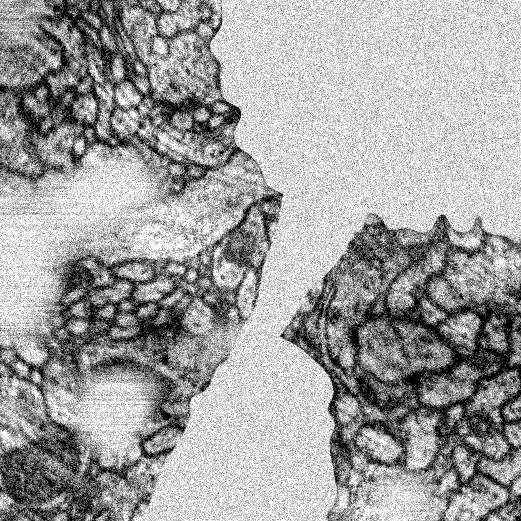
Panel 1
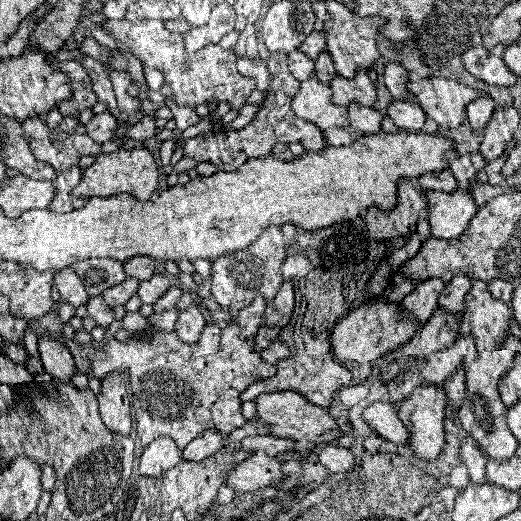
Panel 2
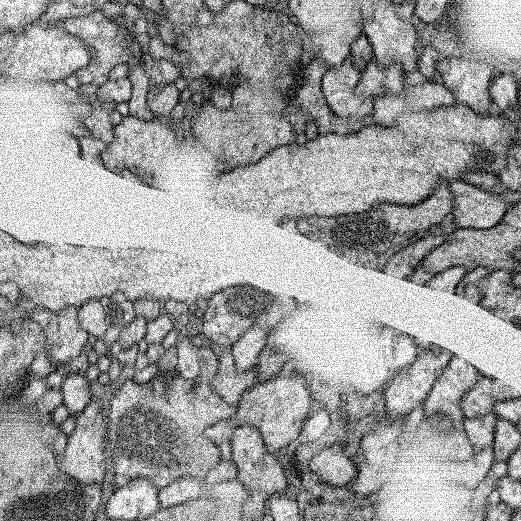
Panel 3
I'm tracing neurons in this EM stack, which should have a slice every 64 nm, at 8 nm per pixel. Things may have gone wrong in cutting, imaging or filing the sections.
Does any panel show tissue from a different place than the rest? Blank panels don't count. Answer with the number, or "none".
none

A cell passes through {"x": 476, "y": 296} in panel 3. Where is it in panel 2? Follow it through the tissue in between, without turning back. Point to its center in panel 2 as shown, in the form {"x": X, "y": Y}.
{"x": 452, "y": 296}

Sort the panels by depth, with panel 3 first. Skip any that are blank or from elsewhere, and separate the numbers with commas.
3, 1, 2

